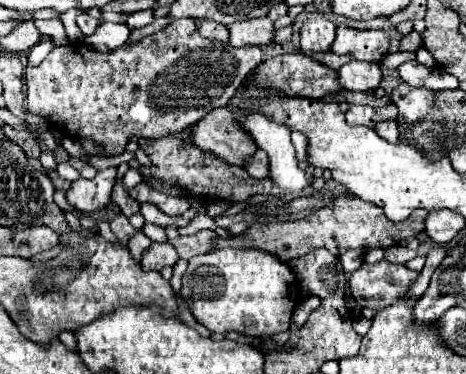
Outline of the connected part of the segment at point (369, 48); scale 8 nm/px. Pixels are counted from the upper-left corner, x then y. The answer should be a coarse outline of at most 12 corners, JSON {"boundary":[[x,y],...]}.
{"boundary":[[338,26],[334,54],[380,62],[388,52],[382,30]]}

